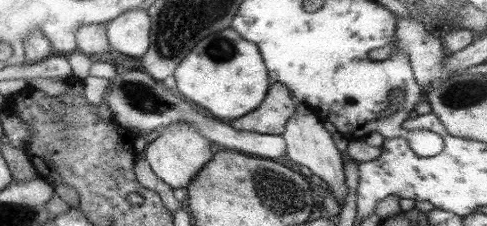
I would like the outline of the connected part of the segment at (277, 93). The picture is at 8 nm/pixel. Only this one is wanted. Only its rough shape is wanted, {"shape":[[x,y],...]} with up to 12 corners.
{"shape":[[270,82],[234,130],[280,136],[295,112],[290,90]]}

